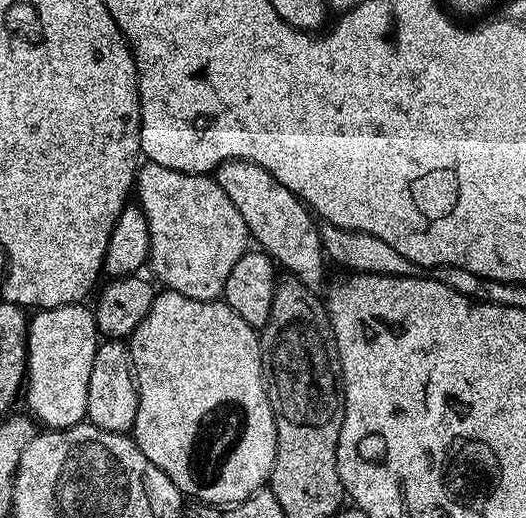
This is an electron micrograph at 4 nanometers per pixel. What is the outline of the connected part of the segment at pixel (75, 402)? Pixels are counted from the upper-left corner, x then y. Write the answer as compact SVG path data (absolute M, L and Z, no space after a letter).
M86 302L44 307L30 316L27 325L26 410L44 428L80 426L87 417L89 372L101 336L94 310Z

